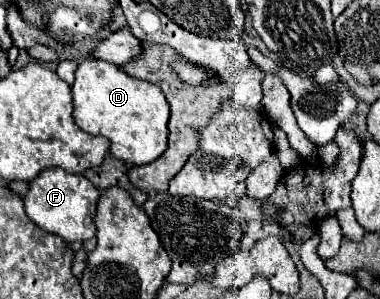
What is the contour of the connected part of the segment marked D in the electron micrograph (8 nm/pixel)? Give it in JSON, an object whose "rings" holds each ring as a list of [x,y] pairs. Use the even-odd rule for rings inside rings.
{"rings":[[[87,58],[77,66],[71,90],[75,124],[83,132],[105,136],[111,142],[111,154],[115,158],[131,166],[143,166],[165,152],[169,136],[169,104],[155,84],[133,78],[107,60]]]}

